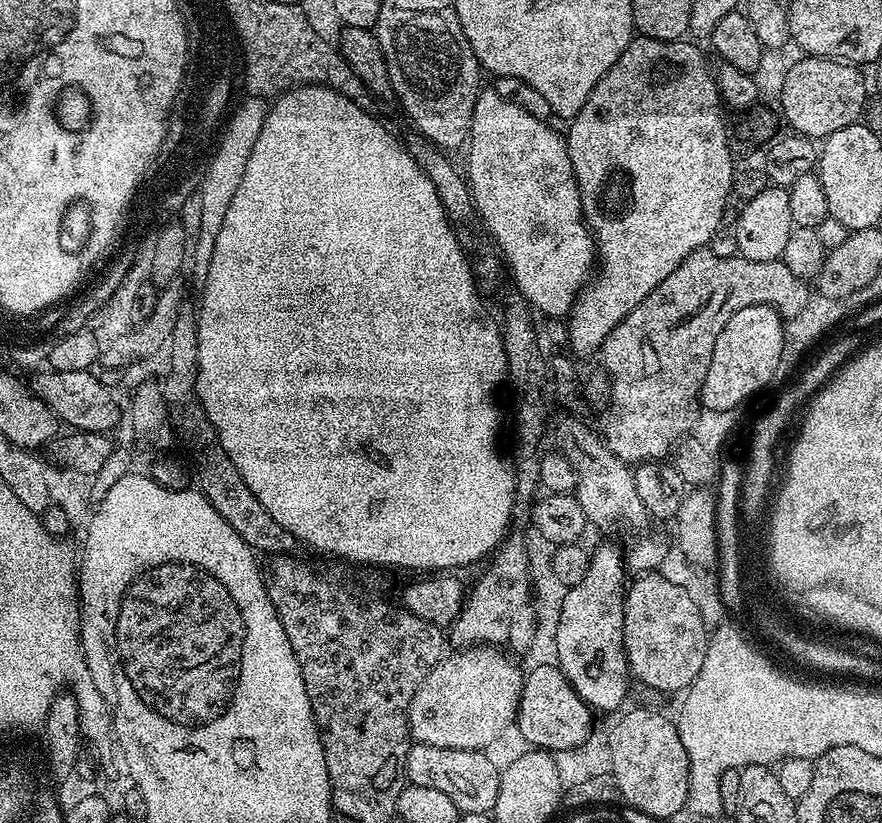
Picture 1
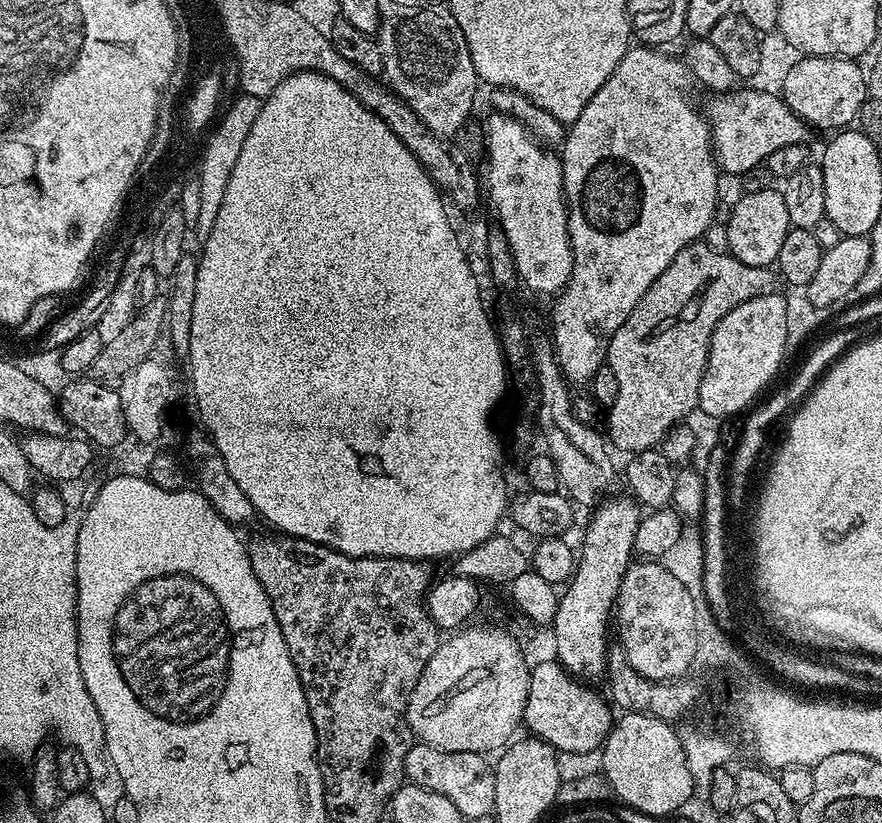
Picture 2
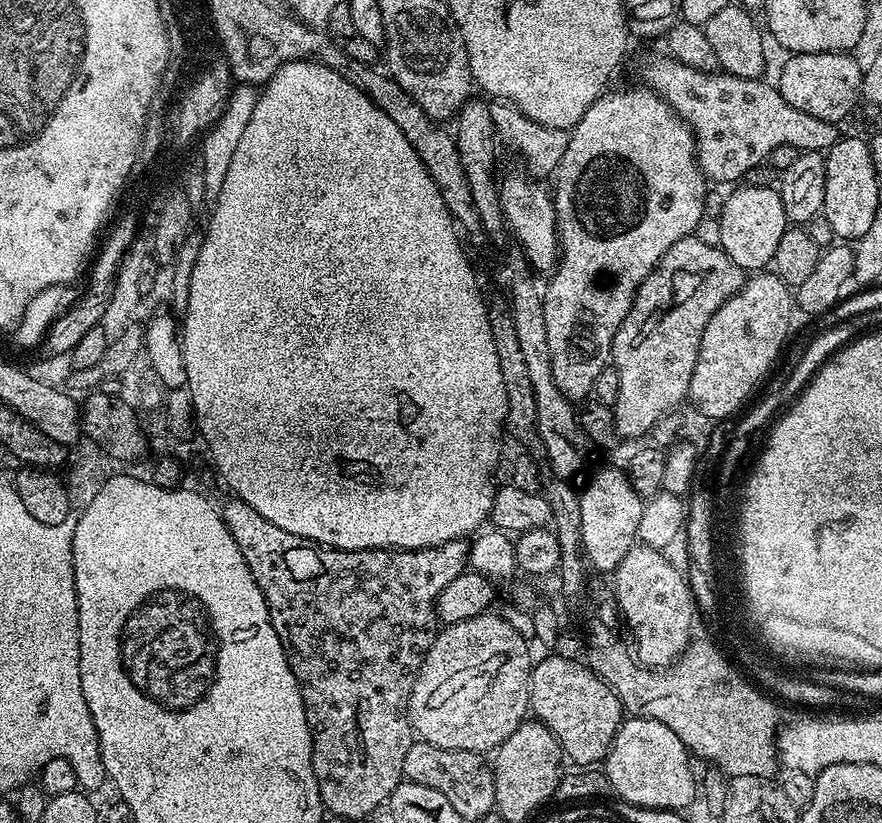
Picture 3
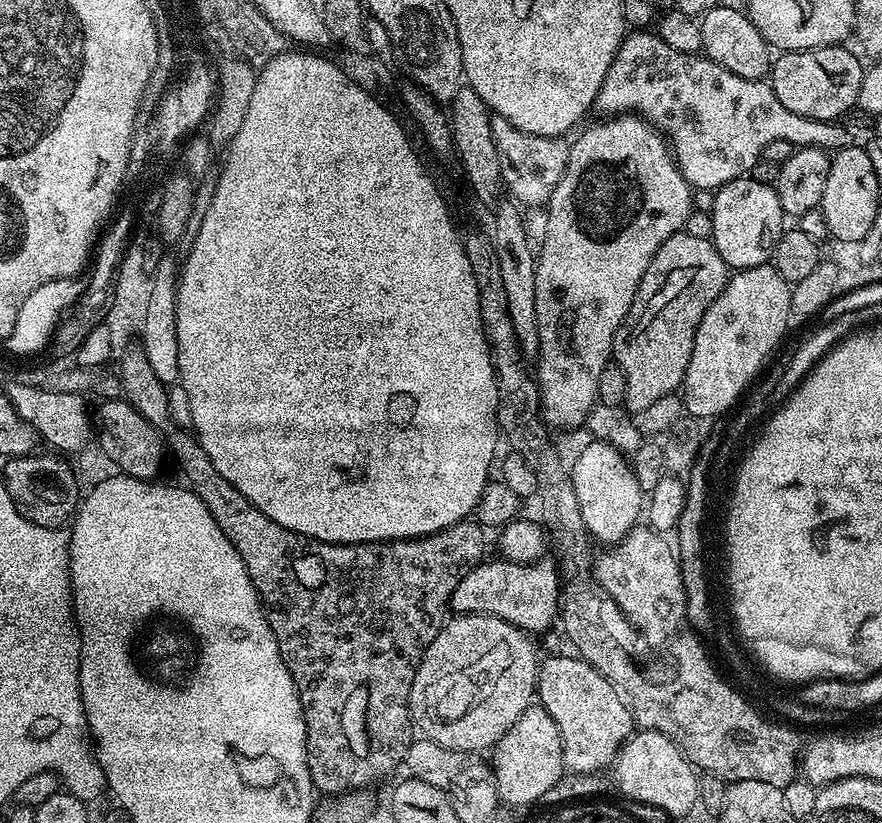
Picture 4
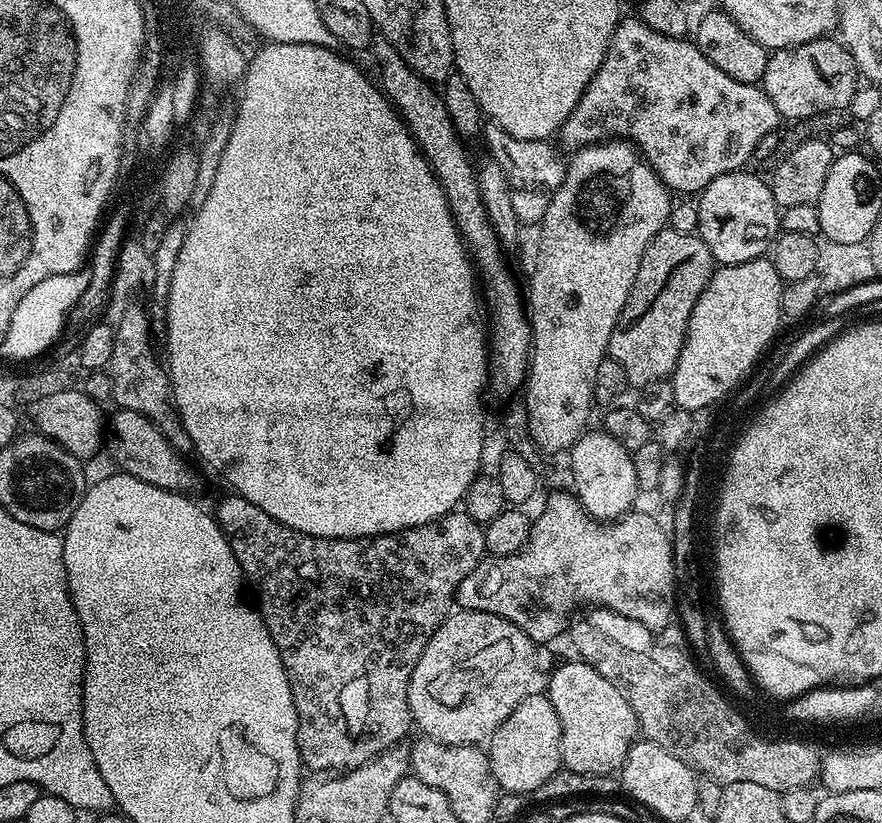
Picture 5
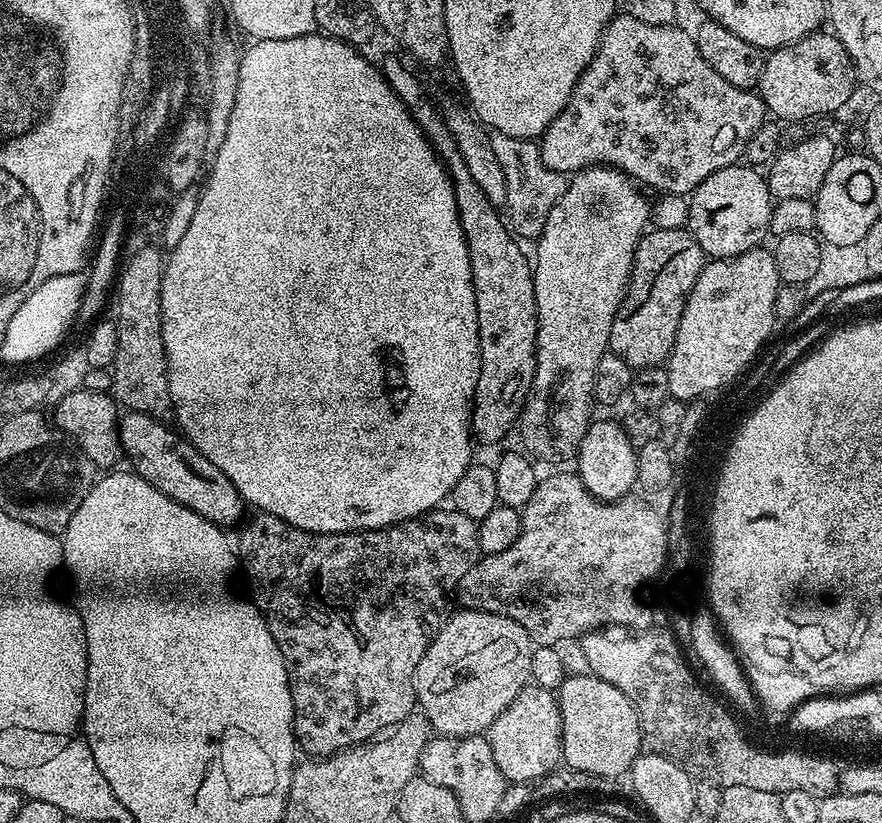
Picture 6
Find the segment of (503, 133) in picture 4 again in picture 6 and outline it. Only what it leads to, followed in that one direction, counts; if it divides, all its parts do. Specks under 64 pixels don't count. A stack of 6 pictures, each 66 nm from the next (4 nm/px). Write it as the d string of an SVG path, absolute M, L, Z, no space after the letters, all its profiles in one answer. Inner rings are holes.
M492 132L490 146L498 162L502 162L502 171L506 174L506 202L503 207L506 209L507 223L517 237L535 241L546 226L546 218L550 218L550 210L558 198L562 198L569 177L547 168L536 140L510 138L510 134Z

